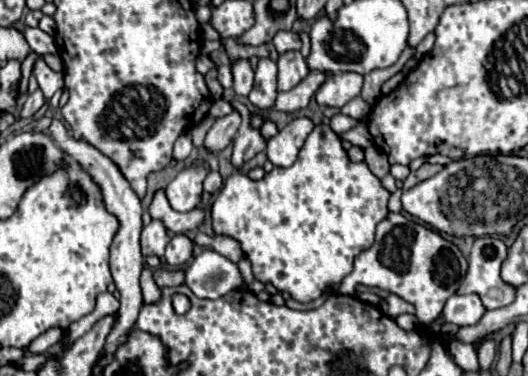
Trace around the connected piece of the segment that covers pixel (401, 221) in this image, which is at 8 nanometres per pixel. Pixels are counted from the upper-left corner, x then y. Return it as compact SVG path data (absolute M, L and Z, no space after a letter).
M388 213L386 219L376 225L374 245L356 257L354 271L342 279L338 291L342 295L354 295L354 285L384 289L412 303L416 307L418 321L426 325L440 315L444 301L456 293L466 267L466 259L452 241L404 217L402 213Z

